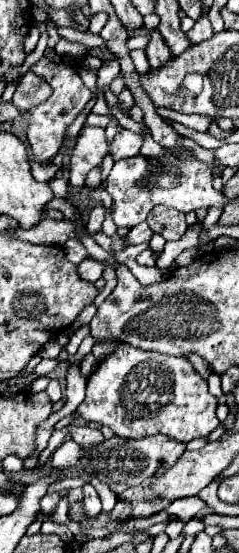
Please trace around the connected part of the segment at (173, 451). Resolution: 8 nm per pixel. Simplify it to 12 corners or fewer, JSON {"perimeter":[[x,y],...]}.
{"perimeter":[[166,435],[112,437],[80,457],[120,495],[174,465],[186,445]]}

